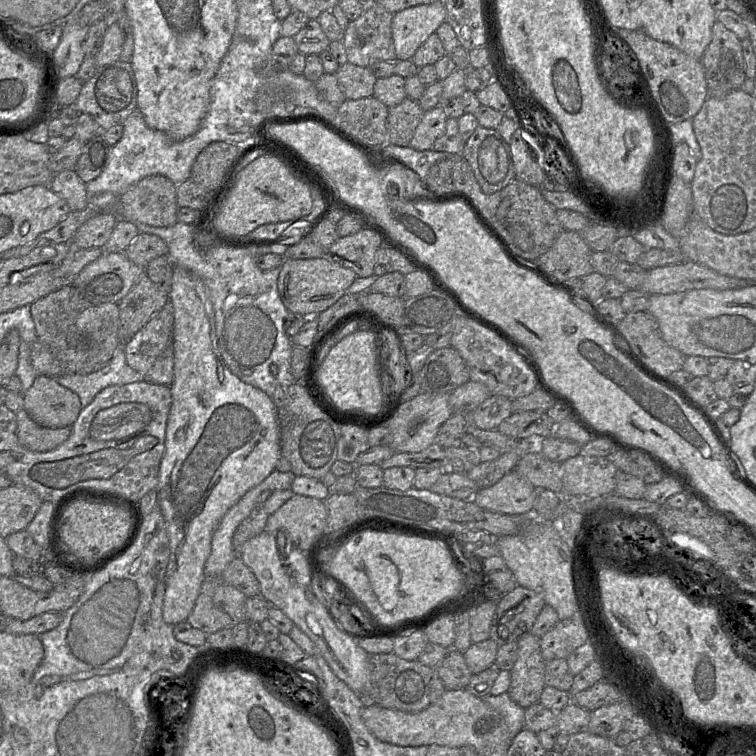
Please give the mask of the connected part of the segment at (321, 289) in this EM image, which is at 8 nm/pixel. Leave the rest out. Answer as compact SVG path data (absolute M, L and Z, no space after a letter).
M324 257L284 259L280 265L277 286L281 300L289 312L311 317L325 311L345 295L356 278L357 275L351 269Z

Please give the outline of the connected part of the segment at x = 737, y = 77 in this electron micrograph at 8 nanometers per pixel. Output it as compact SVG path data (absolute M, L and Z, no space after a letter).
M719 21L712 27L712 40L701 62L711 97L740 89L746 79L741 40Z

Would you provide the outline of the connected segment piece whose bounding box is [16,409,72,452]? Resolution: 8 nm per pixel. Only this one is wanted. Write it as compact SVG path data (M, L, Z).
M25 409L18 411L16 418L18 441L31 451L54 450L69 438L72 431L72 426L62 428L42 427L29 416Z

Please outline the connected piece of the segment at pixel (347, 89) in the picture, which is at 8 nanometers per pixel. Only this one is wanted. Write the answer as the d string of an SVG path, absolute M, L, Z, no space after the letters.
M347 62L339 66L335 75L347 99L357 100L373 96L374 85L378 78L369 67Z

